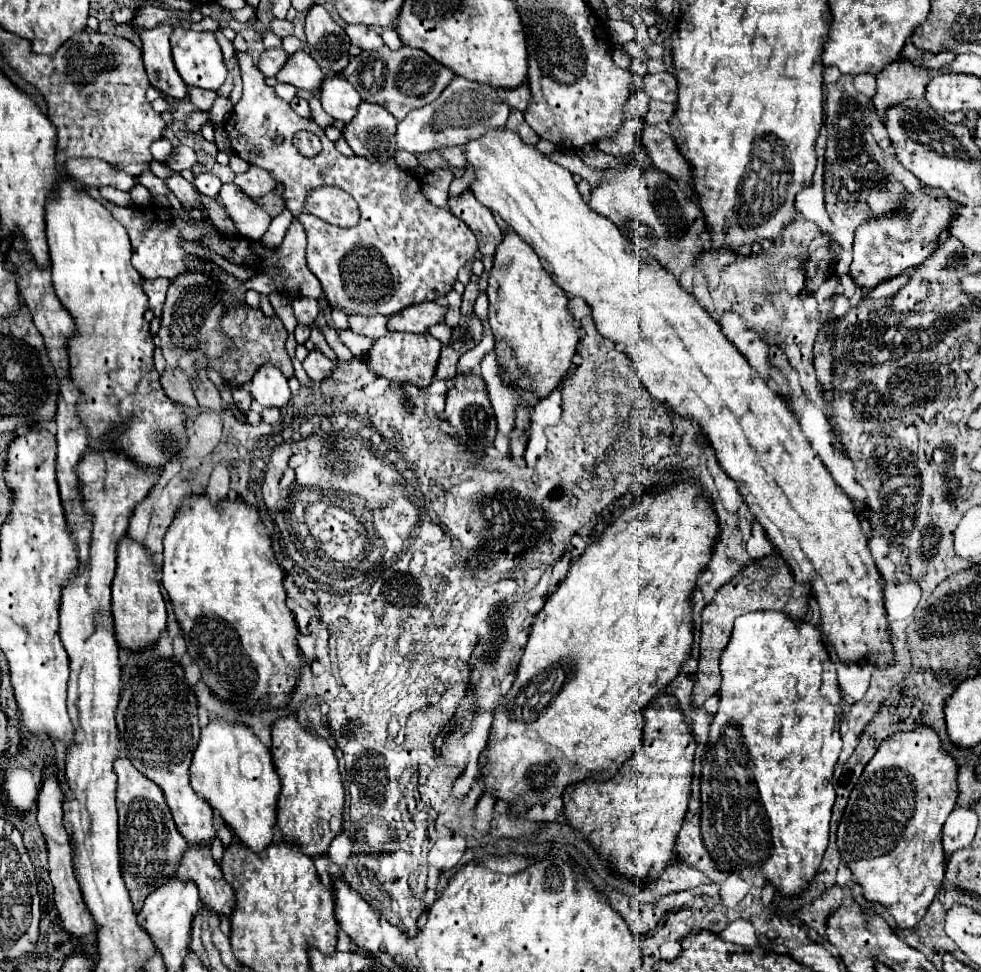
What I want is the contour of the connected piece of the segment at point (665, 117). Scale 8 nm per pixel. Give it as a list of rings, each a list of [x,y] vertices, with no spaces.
[[[651,100],[651,112],[647,112],[647,116],[645,116],[645,124],[657,126],[657,128],[669,132],[669,118],[673,116],[673,112],[675,112],[675,106]]]

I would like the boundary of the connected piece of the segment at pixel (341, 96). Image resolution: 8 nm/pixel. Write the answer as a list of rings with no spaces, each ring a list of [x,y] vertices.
[[[327,76],[323,80],[323,90],[319,92],[319,100],[323,104],[323,110],[333,116],[335,120],[341,120],[349,124],[353,116],[357,114],[357,108],[361,104],[361,96],[343,80],[343,76]]]

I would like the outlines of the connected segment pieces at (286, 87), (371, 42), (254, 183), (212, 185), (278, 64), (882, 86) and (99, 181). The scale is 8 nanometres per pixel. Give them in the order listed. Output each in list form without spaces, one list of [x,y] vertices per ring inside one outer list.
[[[277,82],[277,86],[275,86],[275,92],[277,92],[277,96],[281,98],[281,100],[285,100],[285,102],[291,102],[293,98],[295,98],[295,88],[291,86],[291,84],[287,84],[287,82]]]
[[[347,24],[345,26],[347,36],[351,38],[353,44],[357,44],[363,50],[377,50],[379,46],[383,46],[383,40],[379,36],[379,32],[371,26],[365,24]]]
[[[251,166],[245,174],[237,174],[235,184],[239,188],[243,188],[243,192],[247,192],[251,198],[261,198],[261,196],[269,194],[271,190],[275,190],[275,186],[279,186],[279,182],[275,182],[273,174],[269,174],[267,170],[259,168],[259,166]]]
[[[199,174],[193,182],[201,194],[209,196],[209,198],[219,198],[219,190],[221,190],[221,180],[215,174]]]
[[[273,48],[273,50],[265,50],[261,54],[261,62],[259,62],[259,70],[263,72],[263,76],[275,76],[287,62],[289,54],[283,48]]]
[[[897,60],[877,74],[877,94],[873,96],[873,108],[881,120],[891,106],[903,100],[923,100],[925,86],[929,82],[927,68],[915,68],[907,60]]]
[[[67,160],[65,162],[65,172],[67,176],[71,176],[73,180],[77,180],[79,184],[87,184],[87,186],[113,186],[119,188],[123,192],[129,192],[135,186],[135,178],[127,176],[121,170],[115,170],[109,162],[105,160]]]

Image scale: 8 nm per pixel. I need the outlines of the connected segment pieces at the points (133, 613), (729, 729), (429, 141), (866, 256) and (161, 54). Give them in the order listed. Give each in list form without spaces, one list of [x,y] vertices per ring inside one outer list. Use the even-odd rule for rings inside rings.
[[[125,534],[117,544],[117,570],[113,578],[113,620],[115,632],[121,646],[129,650],[141,650],[145,646],[155,644],[159,634],[167,624],[167,610],[161,596],[161,586],[157,580],[159,568],[153,564],[149,550]]]
[[[761,610],[761,612],[749,612],[745,616],[739,616],[735,620],[735,628],[731,634],[731,640],[727,648],[721,654],[721,704],[713,718],[711,732],[709,732],[709,744],[707,754],[703,762],[703,774],[701,774],[701,834],[707,850],[717,862],[717,868],[727,872],[737,872],[741,878],[753,878],[755,874],[763,874],[769,882],[777,884],[785,894],[799,894],[801,888],[811,880],[811,874],[817,872],[823,852],[827,848],[827,836],[829,836],[829,820],[831,820],[831,808],[835,802],[835,788],[831,784],[833,768],[839,760],[841,752],[841,740],[837,734],[837,722],[841,712],[841,688],[837,682],[837,670],[835,664],[827,652],[827,646],[821,636],[821,628],[807,622],[807,620],[791,620],[787,612],[781,610]]]
[[[455,76],[435,102],[411,110],[407,118],[397,124],[395,132],[397,150],[421,154],[437,150],[441,146],[457,146],[463,144],[463,140],[469,140],[471,136],[481,136],[483,128],[503,126],[507,122],[507,116],[509,116],[507,104],[499,100],[497,92],[491,86],[469,82],[461,76]]]
[[[925,188],[925,192],[919,192],[919,194],[909,194],[907,196],[907,212],[901,214],[901,216],[895,216],[895,218],[881,218],[881,220],[873,220],[871,224],[863,224],[857,228],[855,232],[855,242],[853,242],[853,262],[849,266],[849,276],[853,278],[853,282],[859,286],[859,288],[867,288],[867,290],[873,290],[875,286],[879,286],[881,282],[897,276],[899,272],[903,272],[905,268],[911,268],[911,266],[919,266],[937,246],[937,240],[939,240],[939,232],[943,228],[947,228],[947,222],[949,222],[949,216],[955,212],[957,204],[947,200],[943,196],[943,192],[935,190],[935,188]]]
[[[159,24],[151,30],[141,28],[139,38],[143,42],[143,60],[145,60],[149,82],[157,90],[161,90],[163,94],[175,100],[185,100],[187,84],[183,84],[173,64],[173,56],[169,48],[169,34],[171,34],[169,24]]]

